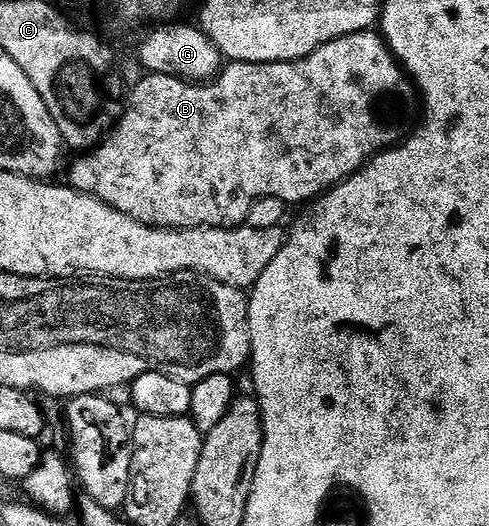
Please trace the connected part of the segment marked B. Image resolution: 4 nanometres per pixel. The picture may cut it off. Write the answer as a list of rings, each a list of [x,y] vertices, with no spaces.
[[[374,29],[357,31],[351,35],[340,37],[331,43],[325,43],[320,49],[316,49],[308,57],[294,59],[290,63],[235,63],[230,61],[222,67],[221,71],[218,72],[217,78],[211,82],[188,83],[184,80],[177,79],[174,76],[149,73],[143,74],[142,76],[144,76],[143,79],[130,91],[130,104],[125,104],[121,119],[114,124],[112,130],[105,136],[105,138],[103,138],[102,142],[99,143],[97,147],[93,148],[89,153],[79,154],[82,156],[71,165],[70,179],[68,179],[68,183],[69,186],[75,187],[77,191],[84,191],[95,195],[97,199],[102,199],[108,205],[112,205],[112,209],[120,209],[120,213],[124,213],[128,217],[132,217],[141,223],[147,223],[150,227],[240,227],[245,224],[248,213],[250,212],[250,206],[252,206],[258,199],[263,199],[264,197],[276,197],[280,201],[284,201],[287,205],[294,205],[294,203],[302,202],[302,204],[305,204],[307,201],[313,201],[317,199],[318,196],[326,194],[331,187],[336,187],[339,183],[343,183],[349,175],[355,175],[360,168],[365,167],[367,162],[374,158],[377,152],[387,150],[403,142],[404,136],[407,134],[408,128],[411,126],[410,118],[414,115],[414,99],[416,103],[416,88],[413,82],[411,82],[406,72],[403,71],[400,64],[398,64],[398,60],[395,59],[393,53],[390,51],[390,46],[387,45],[386,40]]]

